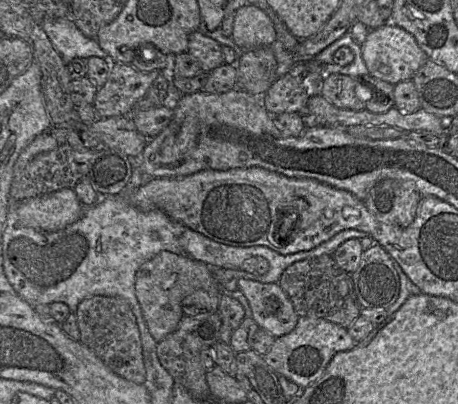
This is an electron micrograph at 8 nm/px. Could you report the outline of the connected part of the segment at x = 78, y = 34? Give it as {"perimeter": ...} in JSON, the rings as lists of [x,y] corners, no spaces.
{"perimeter":[[[45,17],[41,27],[65,65],[74,58],[108,59],[97,39],[85,36],[71,17]]]}

